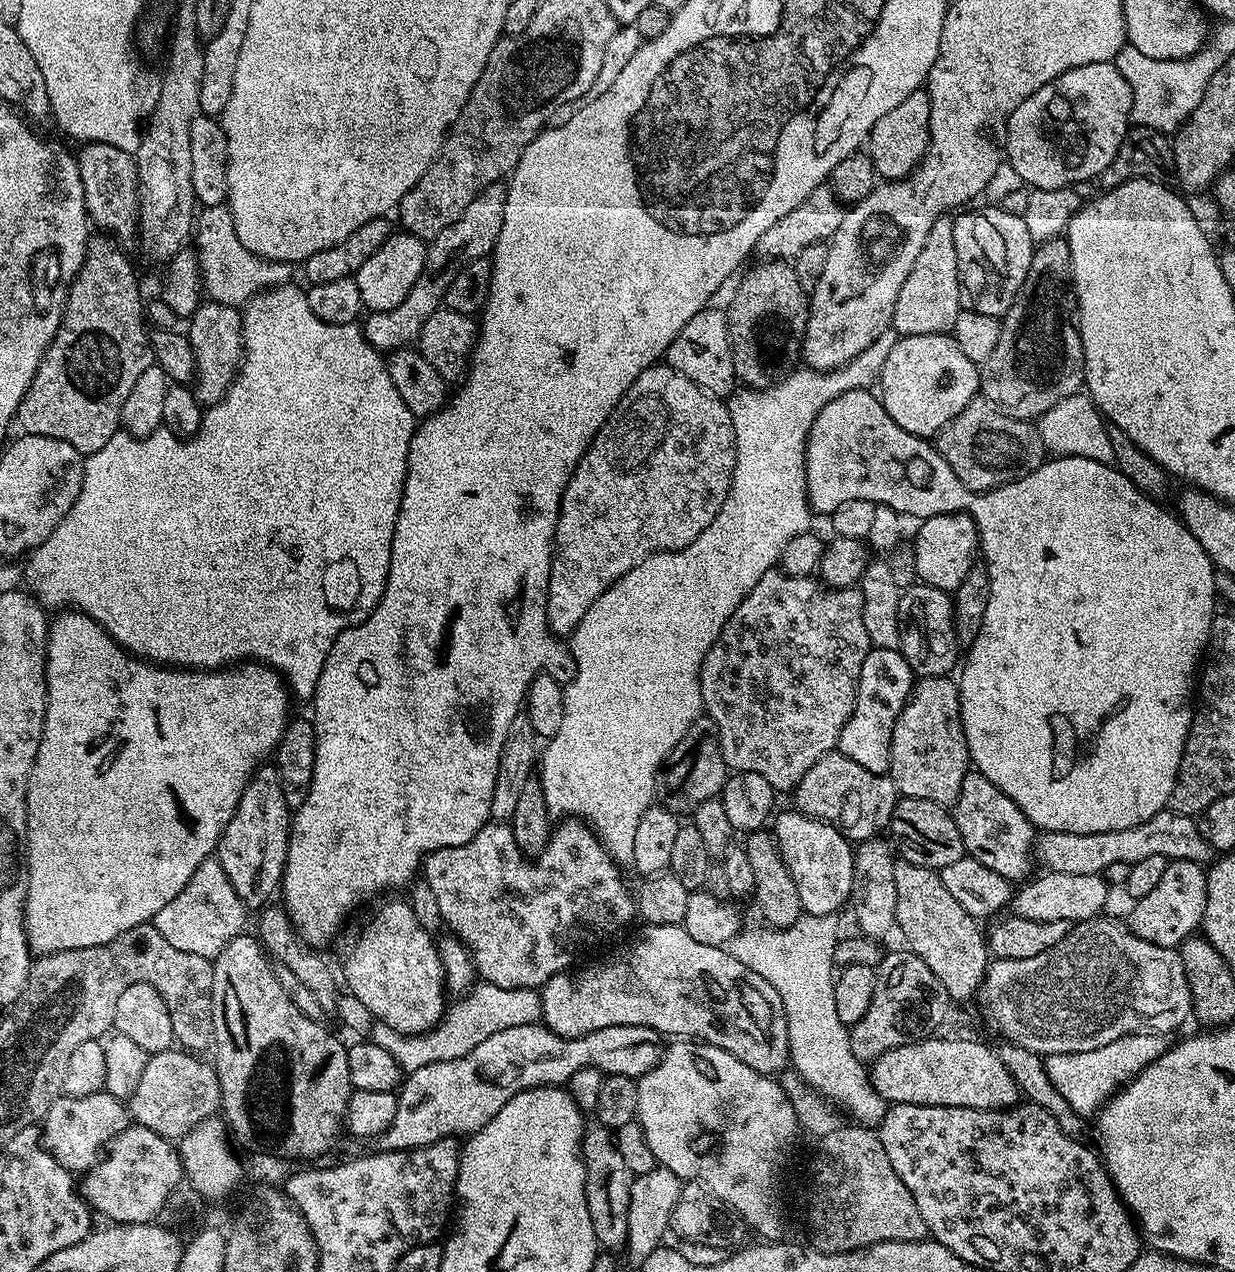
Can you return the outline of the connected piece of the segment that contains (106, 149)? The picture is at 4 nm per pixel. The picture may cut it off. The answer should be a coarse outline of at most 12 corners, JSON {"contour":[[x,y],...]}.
{"contour":[[106,142],[75,153],[88,219],[125,242],[137,235],[133,153]]}

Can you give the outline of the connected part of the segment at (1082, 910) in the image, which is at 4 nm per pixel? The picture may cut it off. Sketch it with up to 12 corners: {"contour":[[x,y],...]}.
{"contour":[[1033,875],[1015,889],[1011,915],[1034,922],[1095,920],[1103,875]]}

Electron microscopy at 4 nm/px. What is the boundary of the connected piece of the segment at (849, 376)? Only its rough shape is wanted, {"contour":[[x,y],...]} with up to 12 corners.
{"contour":[[898,337],[727,397],[714,522],[570,637],[538,779],[621,866],[700,667],[813,527],[808,435]]}

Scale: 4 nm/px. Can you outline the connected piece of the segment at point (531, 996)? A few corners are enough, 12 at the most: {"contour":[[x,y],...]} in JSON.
{"contour":[[480,982],[429,1032],[373,1023],[403,1071],[468,1056],[542,1017],[534,988]]}

